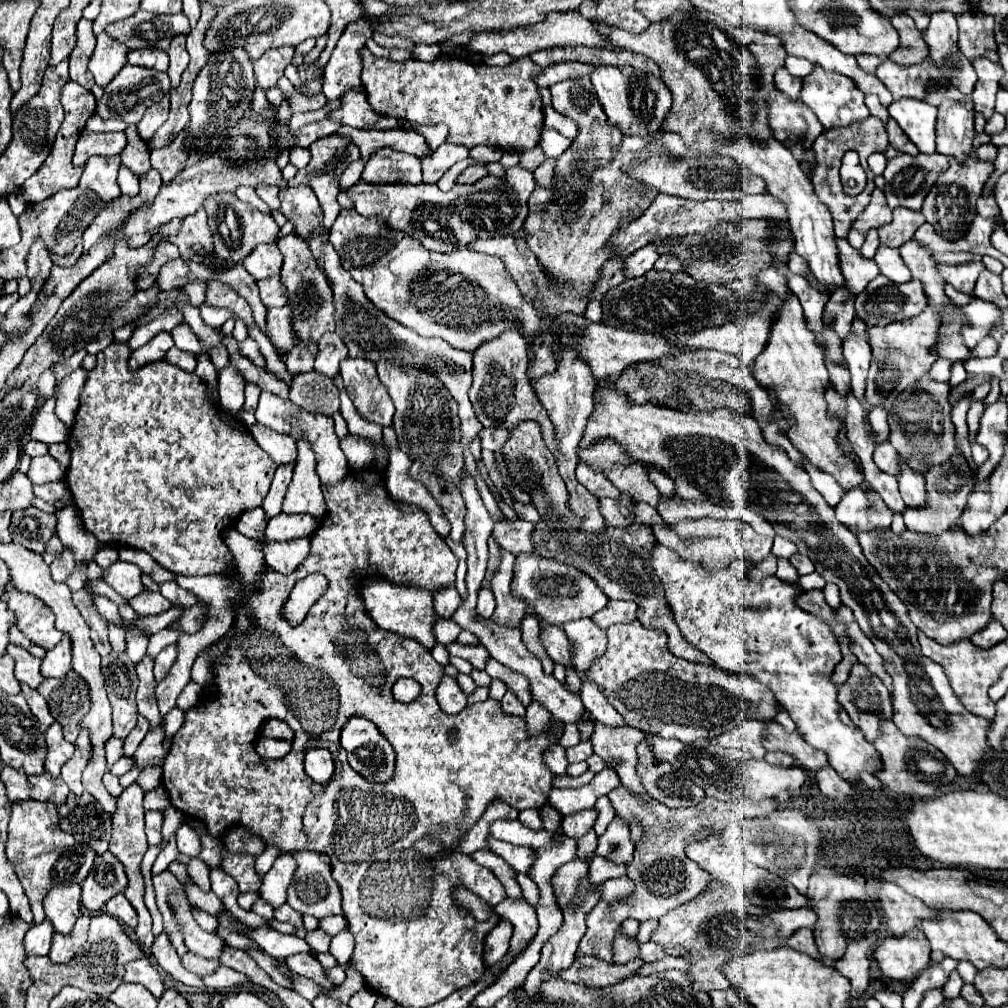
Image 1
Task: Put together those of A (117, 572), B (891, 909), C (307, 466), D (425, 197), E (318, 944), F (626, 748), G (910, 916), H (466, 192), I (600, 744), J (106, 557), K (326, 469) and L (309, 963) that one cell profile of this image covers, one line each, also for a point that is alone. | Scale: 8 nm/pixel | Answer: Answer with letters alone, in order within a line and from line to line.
A
B G
C
D H
E
F I
J
K
L

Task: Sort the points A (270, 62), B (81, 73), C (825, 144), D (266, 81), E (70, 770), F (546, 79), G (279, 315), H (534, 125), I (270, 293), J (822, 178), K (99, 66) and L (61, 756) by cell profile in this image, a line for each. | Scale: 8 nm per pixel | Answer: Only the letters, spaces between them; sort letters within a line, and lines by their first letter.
A D
B
C J
E
F
G
H
I
K
L

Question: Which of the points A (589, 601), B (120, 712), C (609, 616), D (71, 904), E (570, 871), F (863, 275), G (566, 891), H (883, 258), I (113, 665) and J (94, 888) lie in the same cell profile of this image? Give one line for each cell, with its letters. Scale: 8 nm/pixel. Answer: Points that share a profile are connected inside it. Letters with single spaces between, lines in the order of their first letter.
A
B I
C
D
E G
F
H
J

